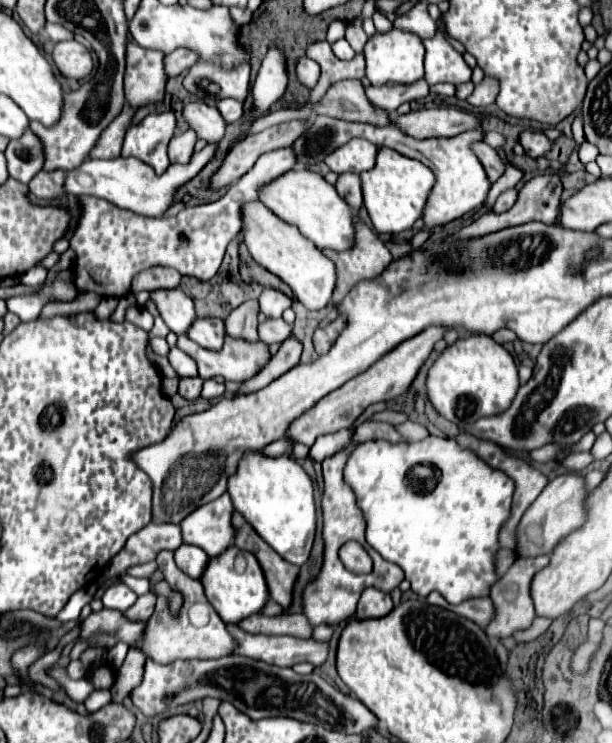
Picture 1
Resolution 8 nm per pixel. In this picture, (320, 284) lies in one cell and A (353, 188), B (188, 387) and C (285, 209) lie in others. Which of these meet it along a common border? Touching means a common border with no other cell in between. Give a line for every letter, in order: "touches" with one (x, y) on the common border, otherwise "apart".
A: apart
B: apart
C: touches (289, 223)

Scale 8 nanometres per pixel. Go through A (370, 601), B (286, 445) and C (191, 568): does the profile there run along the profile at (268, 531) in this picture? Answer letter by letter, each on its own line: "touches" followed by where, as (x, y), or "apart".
A: apart
B: touches (274, 456)
C: apart

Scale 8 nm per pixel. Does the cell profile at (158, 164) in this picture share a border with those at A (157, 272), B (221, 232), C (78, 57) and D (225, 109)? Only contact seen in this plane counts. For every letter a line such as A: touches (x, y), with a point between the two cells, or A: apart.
A: apart
B: apart
C: apart
D: apart

